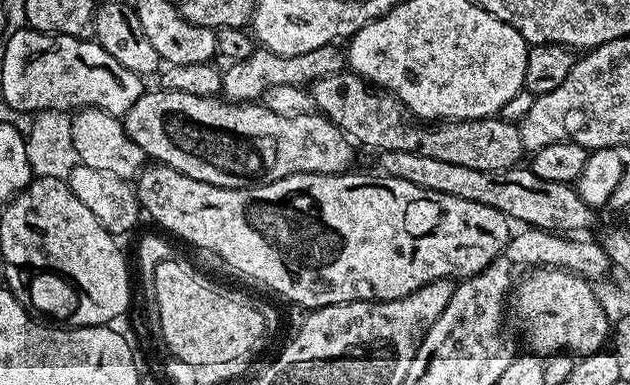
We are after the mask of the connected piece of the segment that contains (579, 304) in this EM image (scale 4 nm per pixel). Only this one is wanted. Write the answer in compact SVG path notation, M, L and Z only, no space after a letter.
M533 268L525 279L516 283L511 294L511 314L521 325L521 334L530 351L537 356L557 356L568 352L573 356L596 354L606 345L611 334L611 321L597 299L597 291L580 274L571 274L564 268Z

